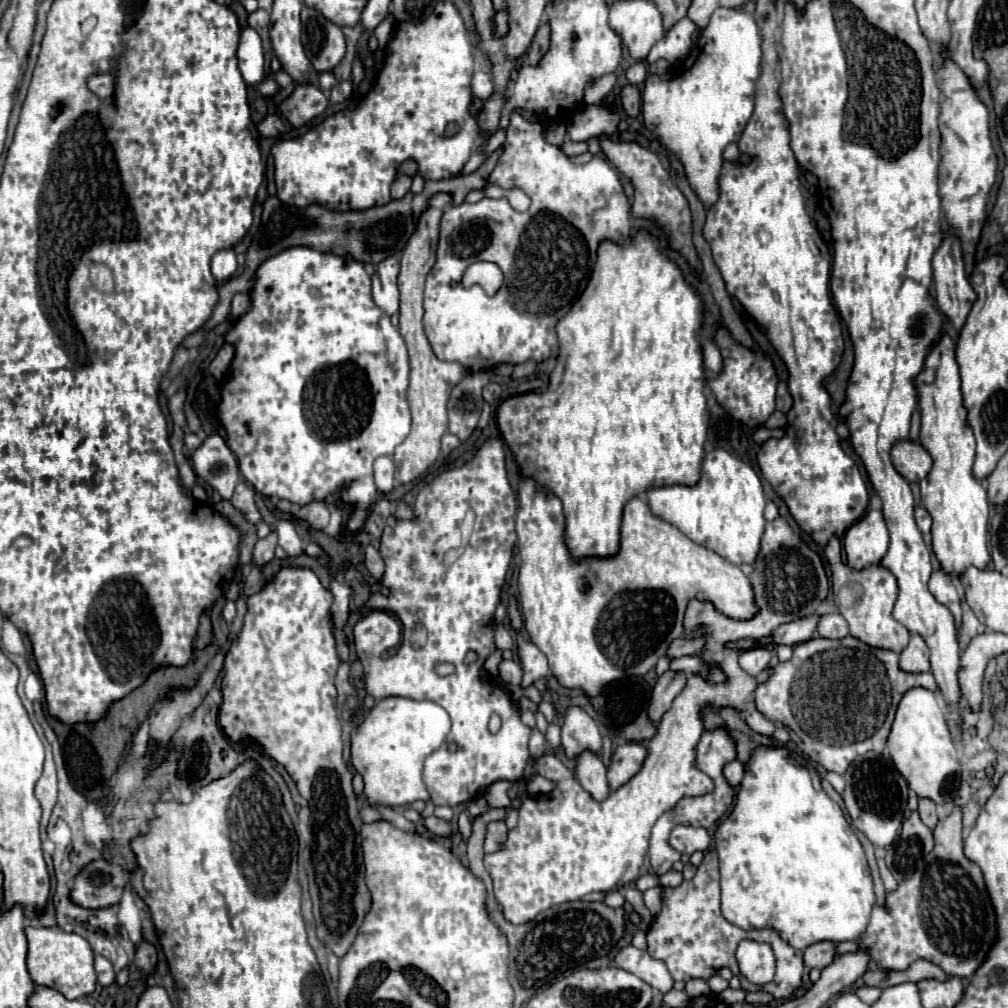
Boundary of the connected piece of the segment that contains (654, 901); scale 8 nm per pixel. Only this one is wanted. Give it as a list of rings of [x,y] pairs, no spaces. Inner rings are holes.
[[[653,887],[653,889],[645,891],[645,905],[647,905],[649,911],[653,911],[653,915],[659,913],[661,903],[663,903],[663,899],[661,899],[661,889],[659,887]]]

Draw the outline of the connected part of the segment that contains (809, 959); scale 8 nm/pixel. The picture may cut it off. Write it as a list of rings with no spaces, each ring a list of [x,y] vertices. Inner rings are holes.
[[[821,941],[821,943],[813,943],[805,949],[805,965],[811,969],[811,967],[817,967],[817,969],[823,969],[827,965],[833,963],[835,959],[835,943],[831,941]]]

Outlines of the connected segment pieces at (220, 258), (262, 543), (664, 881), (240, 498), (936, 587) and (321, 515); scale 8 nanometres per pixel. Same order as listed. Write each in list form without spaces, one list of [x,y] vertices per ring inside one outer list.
[[[223,249],[223,251],[217,251],[213,255],[211,273],[217,279],[217,283],[227,281],[235,271],[237,271],[237,259],[235,259],[233,249]]]
[[[271,531],[265,539],[259,539],[257,545],[255,545],[255,551],[253,551],[253,563],[261,569],[263,565],[267,565],[273,555],[275,555],[275,547],[277,547],[277,533]]]
[[[671,869],[671,871],[667,871],[665,875],[659,877],[659,883],[663,887],[677,887],[681,881],[683,881],[683,873],[681,871],[675,871],[675,869]]]
[[[245,481],[237,483],[235,493],[231,497],[231,503],[237,509],[241,509],[251,523],[259,523],[261,521],[261,515],[259,515],[257,507],[255,507],[255,491],[253,491],[253,487],[249,483],[245,483]]]
[[[939,569],[939,571],[935,571],[935,573],[931,575],[929,591],[935,595],[935,599],[937,599],[941,605],[945,605],[945,607],[953,613],[953,617],[955,617],[955,627],[961,629],[961,599],[959,599],[959,595],[957,595],[957,589],[955,589],[951,577],[949,577],[943,569]]]
[[[279,501],[277,509],[285,511],[285,513],[291,513],[297,519],[307,521],[317,531],[323,531],[327,527],[327,523],[329,523],[329,509],[327,509],[327,505],[323,501],[313,501],[313,503],[305,505],[305,507],[293,505],[289,501]]]

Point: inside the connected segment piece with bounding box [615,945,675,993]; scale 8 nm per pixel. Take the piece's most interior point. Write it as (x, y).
(652, 971)

